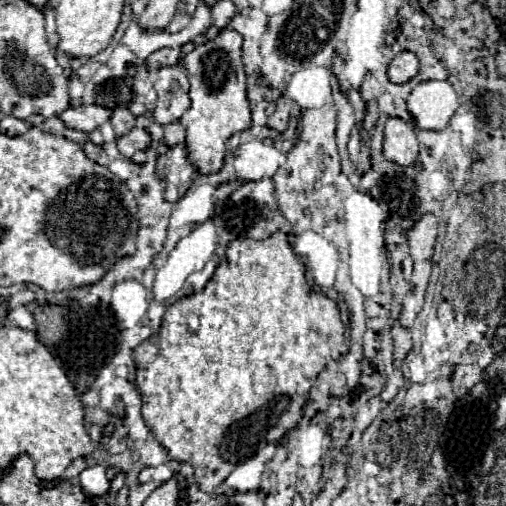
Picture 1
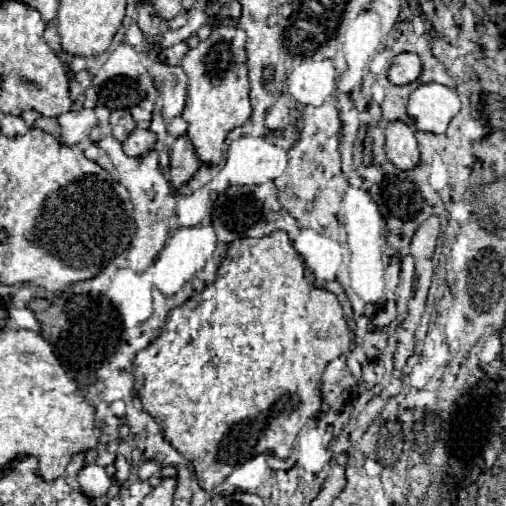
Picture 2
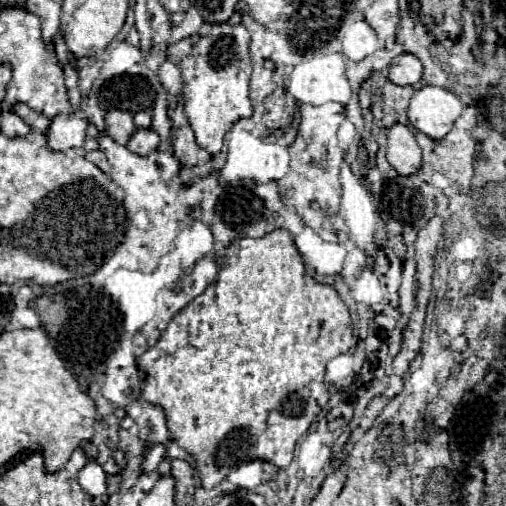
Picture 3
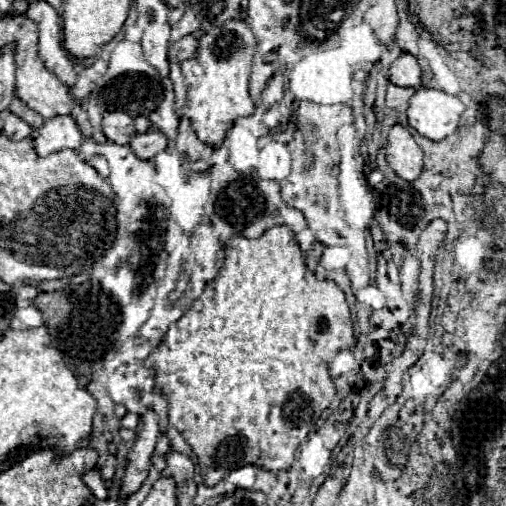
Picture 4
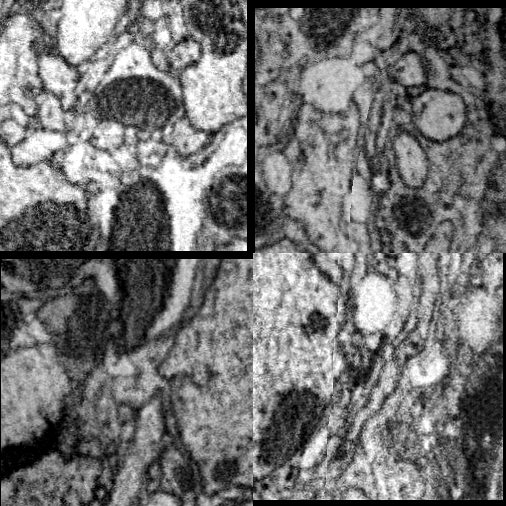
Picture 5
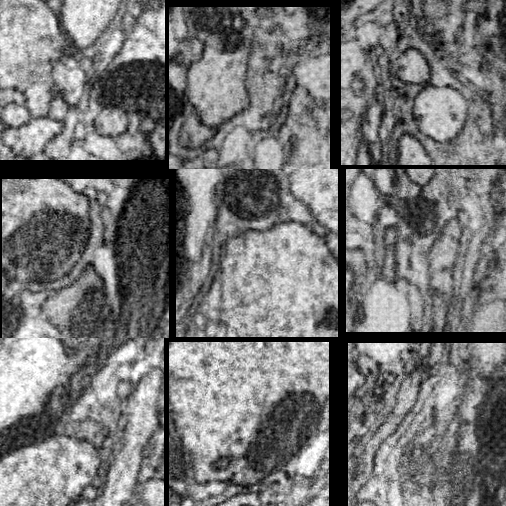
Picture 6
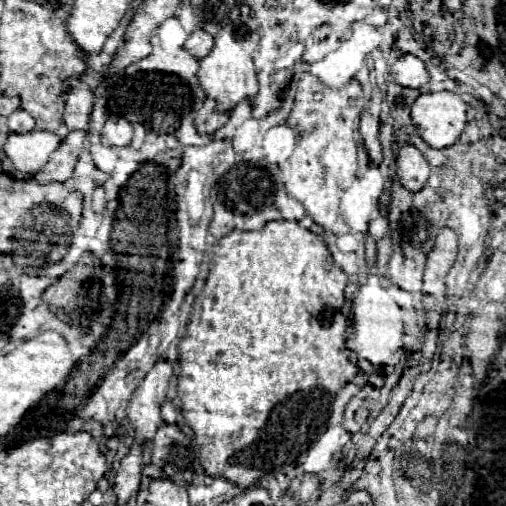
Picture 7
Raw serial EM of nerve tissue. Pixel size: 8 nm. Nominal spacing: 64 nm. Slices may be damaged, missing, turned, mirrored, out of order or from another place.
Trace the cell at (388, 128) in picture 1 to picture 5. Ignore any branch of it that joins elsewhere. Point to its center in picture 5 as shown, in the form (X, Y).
(413, 164)

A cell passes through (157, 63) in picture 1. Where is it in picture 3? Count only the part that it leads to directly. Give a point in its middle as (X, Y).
(178, 52)

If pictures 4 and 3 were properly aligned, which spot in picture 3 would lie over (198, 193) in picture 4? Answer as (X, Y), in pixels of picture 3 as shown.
(198, 193)

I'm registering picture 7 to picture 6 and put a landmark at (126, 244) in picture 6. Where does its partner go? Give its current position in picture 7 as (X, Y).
(125, 234)

